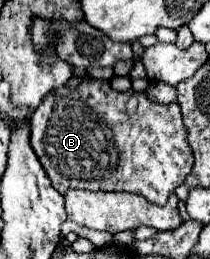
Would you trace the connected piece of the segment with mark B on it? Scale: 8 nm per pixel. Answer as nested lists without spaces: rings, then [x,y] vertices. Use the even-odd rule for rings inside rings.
[[[91,79],[81,83],[77,89],[61,87],[59,93],[51,91],[33,111],[29,123],[31,147],[59,193],[67,189],[133,191],[143,195],[149,203],[165,205],[169,195],[185,183],[193,169],[193,157],[191,149],[187,149],[179,105],[155,105],[145,97],[145,93],[117,93],[111,89],[109,81]],[[131,95],[139,99],[135,113],[127,113],[127,101]]]

